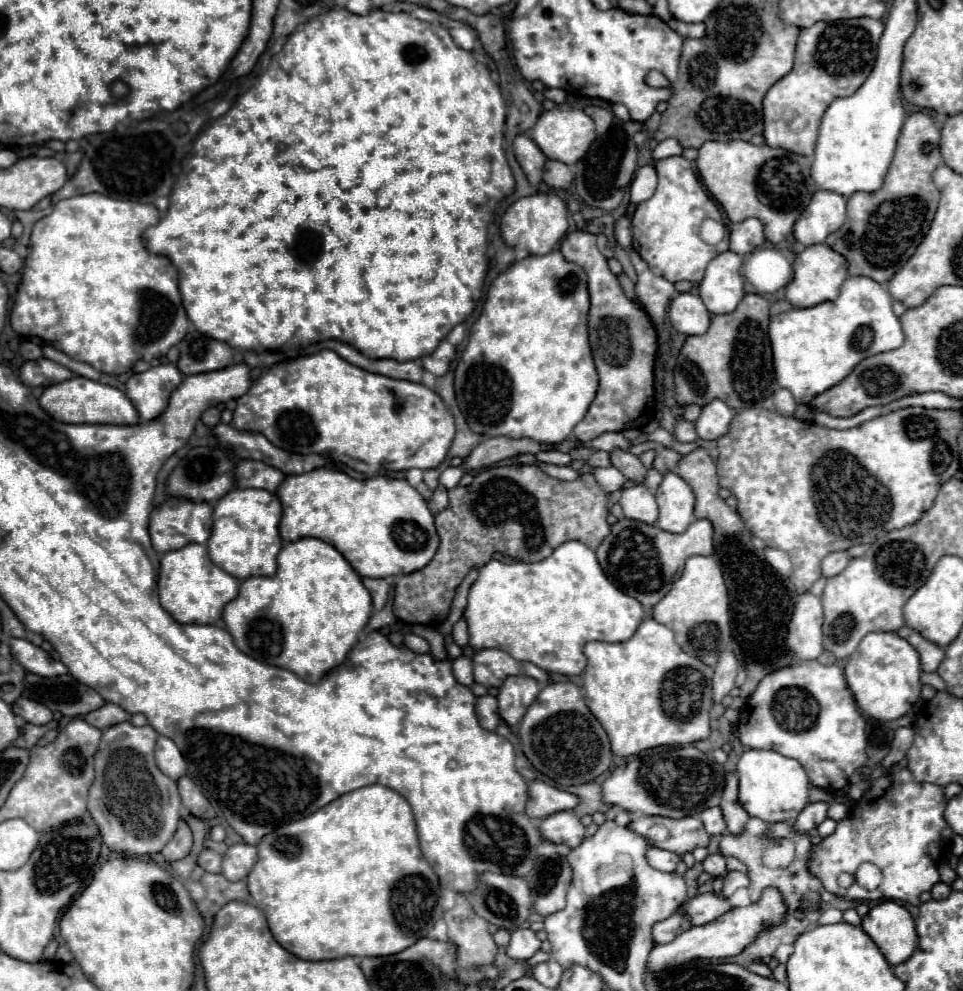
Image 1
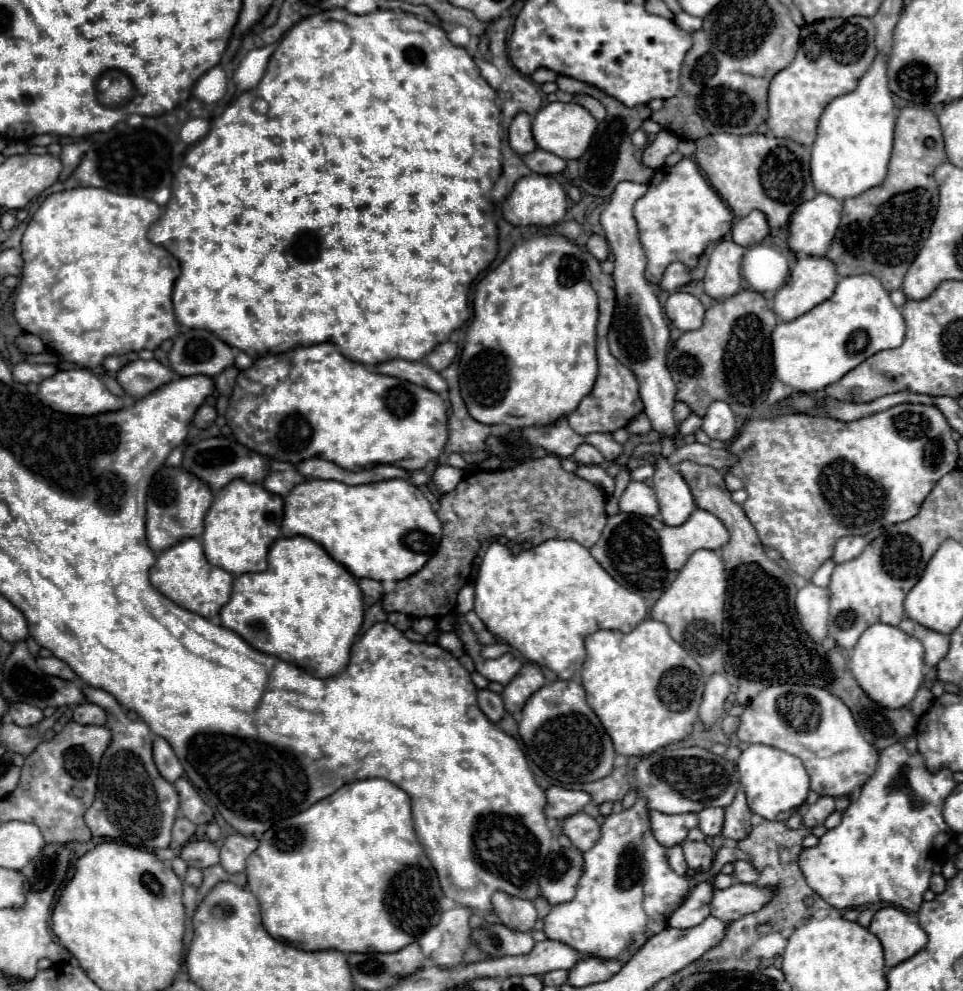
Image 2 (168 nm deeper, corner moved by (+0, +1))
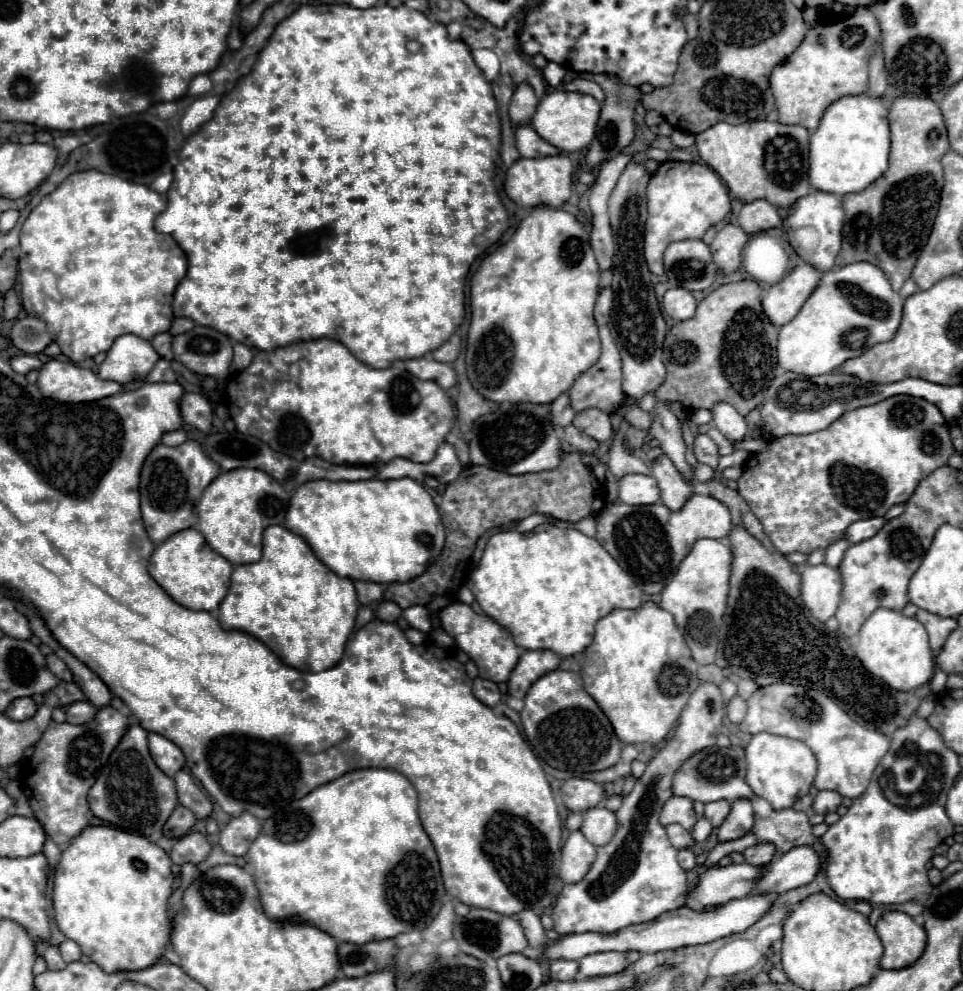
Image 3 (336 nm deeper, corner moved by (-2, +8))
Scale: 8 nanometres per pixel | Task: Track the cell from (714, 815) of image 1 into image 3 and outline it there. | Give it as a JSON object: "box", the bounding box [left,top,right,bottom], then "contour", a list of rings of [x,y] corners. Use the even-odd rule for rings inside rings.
{"box":[705,801,731,827],"contour":[[[713,801],[713,803],[705,803],[705,817],[713,827],[719,827],[723,823],[723,819],[729,815],[731,803],[729,801]]]}

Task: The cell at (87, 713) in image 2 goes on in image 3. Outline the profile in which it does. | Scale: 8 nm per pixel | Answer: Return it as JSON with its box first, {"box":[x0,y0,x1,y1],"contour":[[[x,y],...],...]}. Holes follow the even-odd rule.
{"box":[67,701,97,725],"contour":[[[77,701],[67,707],[67,721],[75,725],[83,725],[89,723],[95,717],[95,713],[97,713],[95,705],[91,705],[89,701]]]}

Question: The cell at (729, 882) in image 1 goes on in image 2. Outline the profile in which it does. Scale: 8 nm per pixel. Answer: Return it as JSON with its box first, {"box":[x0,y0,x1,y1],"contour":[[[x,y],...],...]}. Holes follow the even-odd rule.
{"box":[733,860,759,884],"contour":[[[739,860],[735,862],[735,874],[733,874],[739,882],[745,882],[745,884],[755,884],[757,878],[759,878],[759,872],[755,870],[755,866],[751,862],[745,862],[745,860]]]}

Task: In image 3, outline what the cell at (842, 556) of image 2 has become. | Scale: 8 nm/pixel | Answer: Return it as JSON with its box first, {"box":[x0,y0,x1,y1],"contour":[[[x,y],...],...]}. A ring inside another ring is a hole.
{"box":[845,517,885,543],"contour":[[[873,517],[873,519],[865,519],[865,521],[855,521],[855,523],[851,523],[847,527],[845,539],[849,543],[861,543],[865,539],[871,539],[883,525],[885,525],[885,521],[881,517]]]}

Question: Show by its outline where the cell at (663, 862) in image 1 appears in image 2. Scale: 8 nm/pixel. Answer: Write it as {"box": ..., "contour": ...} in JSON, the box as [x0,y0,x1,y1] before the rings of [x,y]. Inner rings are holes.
{"box":[667,846,687,876],"contour":[[[671,846],[667,848],[667,858],[669,858],[669,866],[679,874],[679,876],[685,876],[687,874],[687,862],[685,862],[685,856],[683,856],[683,850],[681,846]]]}

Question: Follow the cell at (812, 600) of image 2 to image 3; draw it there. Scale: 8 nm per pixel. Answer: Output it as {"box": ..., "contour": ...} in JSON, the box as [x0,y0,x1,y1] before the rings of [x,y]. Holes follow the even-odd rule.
{"box":[801,565,841,623],"contour":[[[815,565],[801,571],[801,599],[821,623],[825,623],[837,611],[839,595],[841,575],[837,569]]]}

